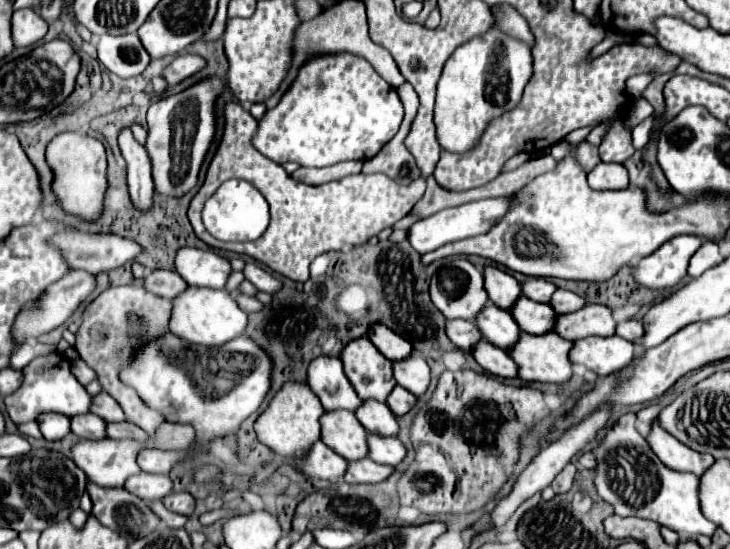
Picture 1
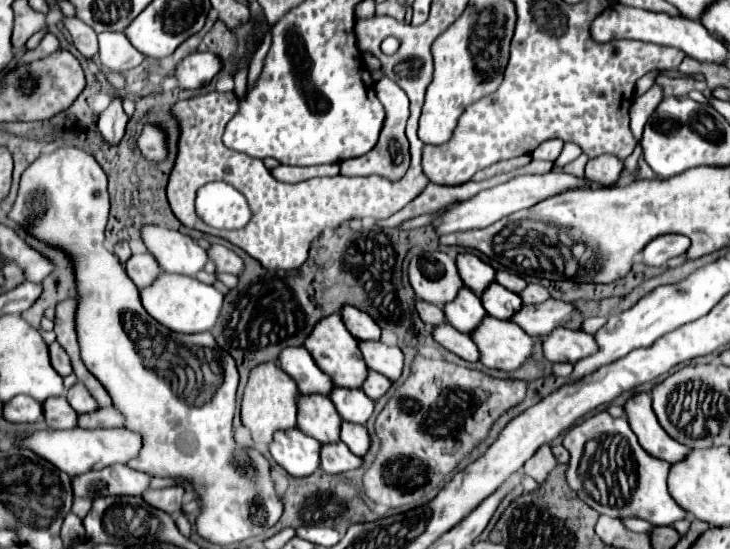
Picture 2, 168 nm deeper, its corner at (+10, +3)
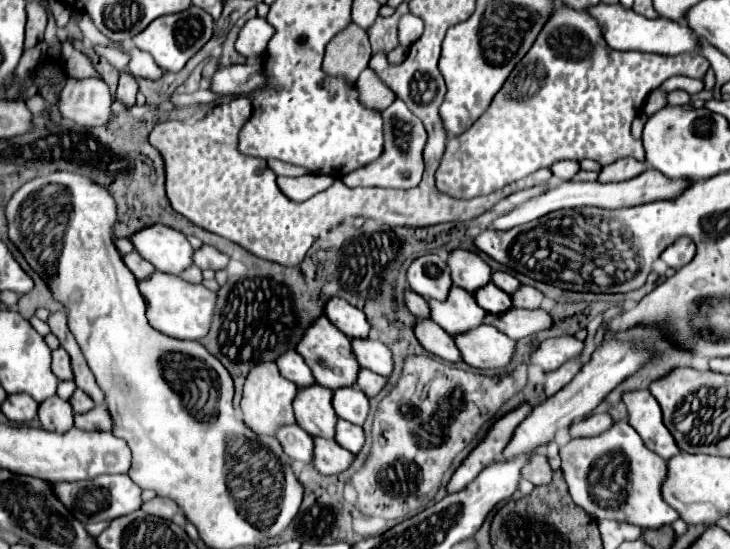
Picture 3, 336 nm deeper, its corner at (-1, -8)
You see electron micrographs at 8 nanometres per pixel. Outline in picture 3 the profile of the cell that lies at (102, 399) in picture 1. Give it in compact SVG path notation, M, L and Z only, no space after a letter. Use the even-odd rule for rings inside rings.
M76 389L74 395L72 395L72 399L70 399L70 405L72 405L74 413L88 413L94 407L94 401L84 391Z

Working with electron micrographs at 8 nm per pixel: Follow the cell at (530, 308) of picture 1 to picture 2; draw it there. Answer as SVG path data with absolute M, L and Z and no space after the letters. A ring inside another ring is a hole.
M491 282L485 288L485 292L481 294L481 302L485 306L485 312L499 320L509 320L523 306L521 298L517 294L509 292L507 288L503 288L497 282Z

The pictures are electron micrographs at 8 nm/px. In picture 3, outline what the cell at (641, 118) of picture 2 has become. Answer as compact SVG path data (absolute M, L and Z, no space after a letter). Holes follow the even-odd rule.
M672 91L666 95L666 105L686 105L690 103L690 95L686 91Z

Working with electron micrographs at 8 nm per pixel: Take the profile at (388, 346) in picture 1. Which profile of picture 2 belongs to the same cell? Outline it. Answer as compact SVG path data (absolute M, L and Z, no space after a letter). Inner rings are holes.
M343 306L341 308L341 318L347 330L357 338L357 340L379 340L379 326L373 318L369 318L365 312L353 308L353 306Z

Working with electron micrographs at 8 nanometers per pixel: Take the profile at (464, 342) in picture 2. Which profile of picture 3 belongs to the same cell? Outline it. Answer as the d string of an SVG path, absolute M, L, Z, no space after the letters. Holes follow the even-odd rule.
M418 319L414 333L428 353L432 353L444 361L450 361L450 363L462 361L460 349L456 347L456 343L452 343L452 335L448 335L438 323L434 323L430 319Z

